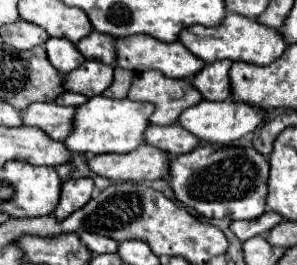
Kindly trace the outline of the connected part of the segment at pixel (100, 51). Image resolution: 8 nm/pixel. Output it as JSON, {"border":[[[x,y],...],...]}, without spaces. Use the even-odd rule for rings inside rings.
{"border":[[[91,32],[89,36],[81,38],[75,48],[87,58],[87,60],[99,60],[105,64],[115,64],[115,56],[113,56],[113,38],[111,36],[103,36],[101,32]]]}

